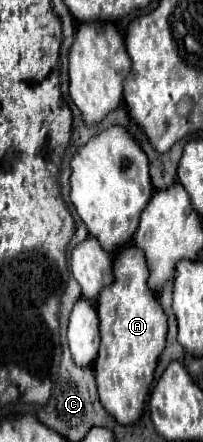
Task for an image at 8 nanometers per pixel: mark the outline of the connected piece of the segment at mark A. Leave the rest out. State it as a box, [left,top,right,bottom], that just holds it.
[94,244,168,424]

